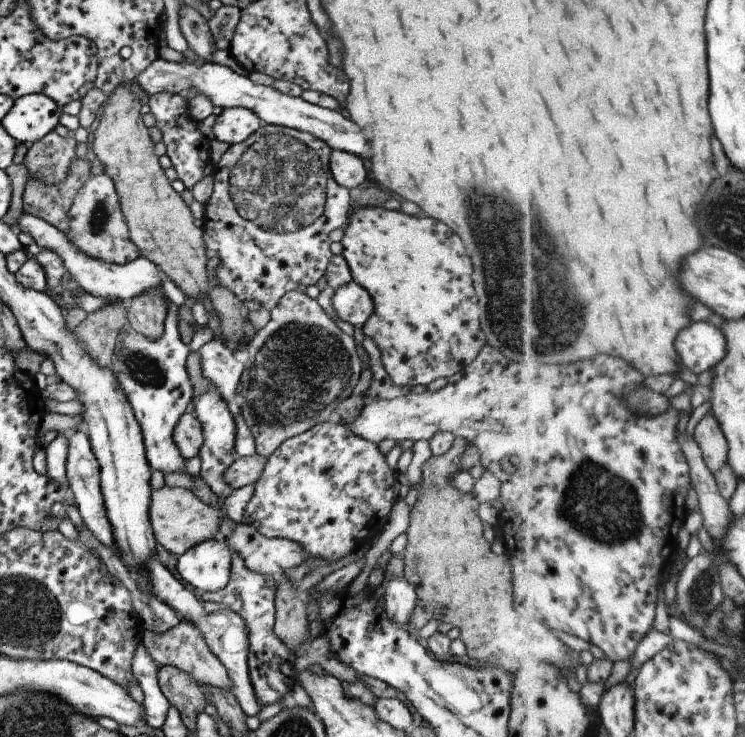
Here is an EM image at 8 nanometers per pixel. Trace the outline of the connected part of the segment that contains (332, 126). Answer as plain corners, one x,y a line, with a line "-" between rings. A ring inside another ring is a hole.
156,58
143,72
135,76
135,82
142,88
145,94
168,92
171,94
183,94
188,88
194,88
196,94
207,97
212,106
226,109
231,107
243,107
255,113
261,124
279,125
298,131
312,134
328,144
335,150
345,150
361,158
369,158
369,144
361,138
359,130
347,120
347,116
339,111
327,110
326,108
309,104
302,97
292,97
282,94
272,87
255,84
248,76
241,76
226,66
216,63
204,62
200,66
190,61
176,58

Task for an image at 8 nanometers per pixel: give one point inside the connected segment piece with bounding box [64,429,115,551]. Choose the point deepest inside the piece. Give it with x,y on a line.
81,469

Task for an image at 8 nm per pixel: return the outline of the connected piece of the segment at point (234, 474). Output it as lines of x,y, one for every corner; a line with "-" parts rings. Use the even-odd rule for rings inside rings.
256,453
245,457
236,456
235,460
225,468
223,482
229,484
232,489
245,486
245,484
253,485
261,476
261,470
265,464
267,464
267,458

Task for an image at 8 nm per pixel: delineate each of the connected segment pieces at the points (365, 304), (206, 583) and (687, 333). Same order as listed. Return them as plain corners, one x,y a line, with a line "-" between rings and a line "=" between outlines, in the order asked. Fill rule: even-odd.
353,281
333,291
331,296
333,316
349,322
355,328
362,327
373,312
373,302
366,290
=
224,539
203,540
177,558
179,576
195,590
215,592
229,580
231,548
=
705,321
691,322
691,326
679,334
677,350
683,358
683,364
686,368
698,375
709,368
714,368
727,356
727,337
720,328
713,326
713,324
708,324

